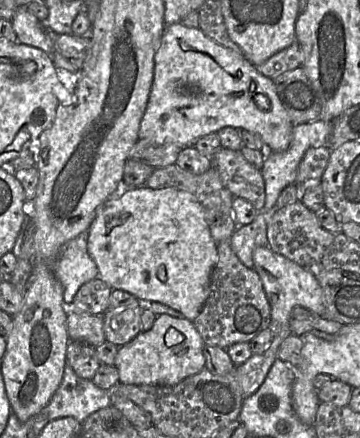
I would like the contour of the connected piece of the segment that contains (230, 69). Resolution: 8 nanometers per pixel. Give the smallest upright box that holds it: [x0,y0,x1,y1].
[139,22,295,154]

